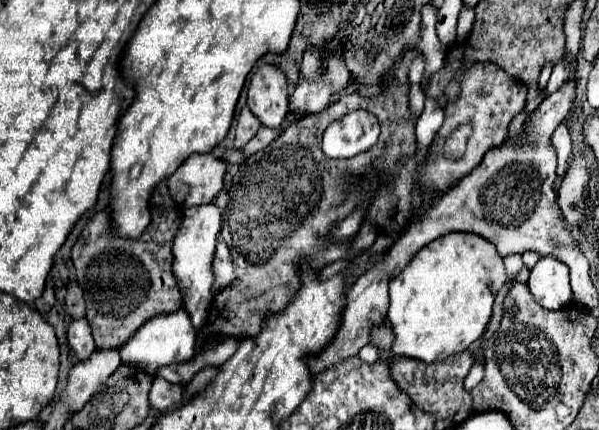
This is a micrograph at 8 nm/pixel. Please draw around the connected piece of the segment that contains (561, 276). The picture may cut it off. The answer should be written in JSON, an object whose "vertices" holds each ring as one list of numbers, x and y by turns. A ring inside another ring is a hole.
{"vertices":[[541,258,531,270,527,286,547,310,561,310,571,302,569,268,557,258]]}

